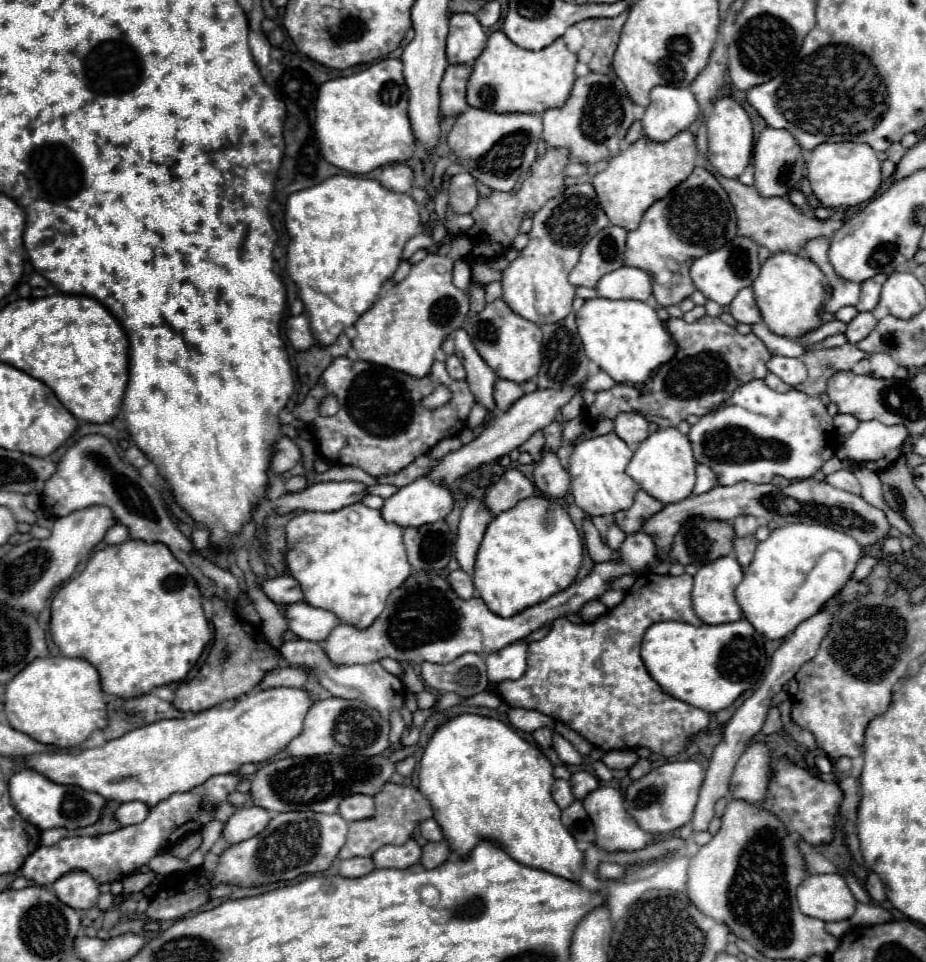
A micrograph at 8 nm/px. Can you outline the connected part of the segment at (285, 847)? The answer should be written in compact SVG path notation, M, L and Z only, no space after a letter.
M295 811L275 815L259 835L229 847L221 855L215 873L215 883L249 887L275 881L291 881L299 875L325 871L341 851L347 837L347 829L349 823L337 813L327 815L315 811Z

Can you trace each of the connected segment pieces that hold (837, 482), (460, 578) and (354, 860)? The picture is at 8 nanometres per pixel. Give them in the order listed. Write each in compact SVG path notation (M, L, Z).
M841 469L837 473L831 473L825 477L825 481L837 489L843 489L843 491L849 491L849 493L855 493L859 495L861 493L861 485L857 481L857 477L853 475L853 471L847 471L847 469Z
M457 569L457 571L453 571L447 579L449 579L453 591L455 591L461 599L471 599L471 597L475 595L475 587L473 587L471 575L467 575L465 571Z
M351 857L341 861L339 865L339 875L343 877L363 877L375 869L371 857Z

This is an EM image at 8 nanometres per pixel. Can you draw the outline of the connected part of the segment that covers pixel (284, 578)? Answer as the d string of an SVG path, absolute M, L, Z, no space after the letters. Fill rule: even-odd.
M281 575L263 583L263 591L277 605L293 605L303 601L303 591L291 575Z

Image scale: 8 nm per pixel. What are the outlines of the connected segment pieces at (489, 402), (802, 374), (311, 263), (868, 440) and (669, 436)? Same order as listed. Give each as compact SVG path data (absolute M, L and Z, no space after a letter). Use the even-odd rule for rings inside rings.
M457 329L453 333L455 337L455 355L461 357L463 367L467 371L467 383L475 395L475 399L487 409L493 411L495 409L495 401L493 401L493 385L497 375L489 369L489 365L481 359L481 355L477 353L477 349L473 347L469 335L465 329Z
M773 355L767 361L767 369L771 373L775 373L777 377L781 377L791 387L795 387L795 385L799 385L799 383L803 383L807 379L807 367L797 357L779 357L779 355Z
M335 175L289 195L285 223L291 237L287 273L299 287L305 311L311 317L311 331L321 345L335 343L343 329L353 325L375 303L383 283L399 267L405 243L421 233L419 207L409 193L393 193L375 179L353 175Z
M863 421L859 427L839 445L835 456L841 460L855 462L873 472L885 468L893 459L899 459L903 453L903 441L907 429L893 425L887 427L879 421Z
M667 427L651 433L645 441L637 445L633 459L627 465L627 475L635 483L639 483L643 491L647 491L651 497L659 499L665 505L687 499L695 485L695 459L691 453L689 439L683 433L679 433L675 427Z

